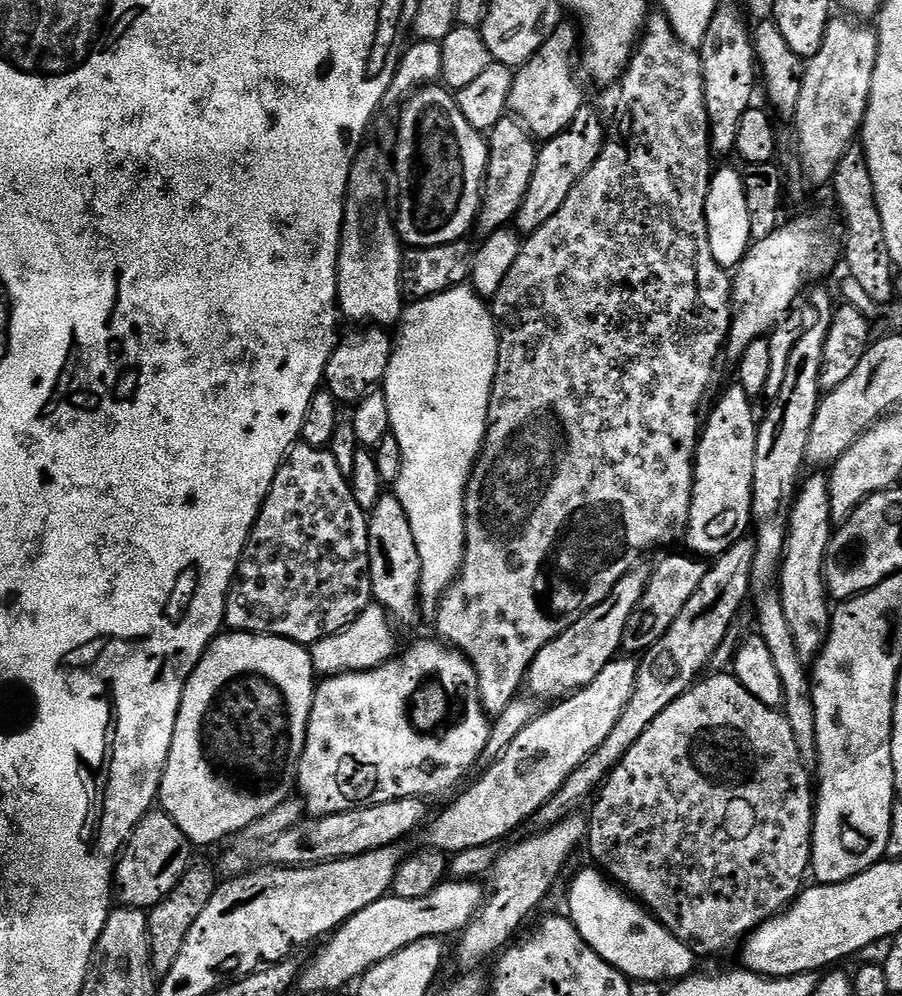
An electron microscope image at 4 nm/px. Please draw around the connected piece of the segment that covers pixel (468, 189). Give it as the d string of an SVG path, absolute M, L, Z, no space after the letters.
M429 86L427 88L420 89L419 92L415 93L415 95L413 95L411 99L407 101L406 107L403 109L403 111L399 113L399 116L400 116L400 128L398 124L398 139L395 141L395 144L394 144L394 149L396 148L396 180L394 176L394 184L395 184L395 187L396 187L396 184L398 187L400 187L400 197L398 197L397 200L395 197L395 200L394 200L394 219L396 222L397 234L400 235L401 241L403 241L403 243L407 245L408 248L429 248L430 246L442 246L443 244L449 244L450 242L454 242L455 240L465 239L465 237L469 235L467 232L470 231L471 228L474 228L474 225L477 223L477 221L479 221L479 218L480 218L480 201L484 195L484 176L488 173L487 139L485 139L485 137L481 135L481 133L477 132L474 126L470 126L470 122L466 122L466 118L462 114L462 110L458 106L458 102L456 101L455 95L453 95L453 93L449 91L449 89L443 86Z

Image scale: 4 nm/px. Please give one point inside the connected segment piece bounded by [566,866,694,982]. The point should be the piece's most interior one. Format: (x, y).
(622, 931)

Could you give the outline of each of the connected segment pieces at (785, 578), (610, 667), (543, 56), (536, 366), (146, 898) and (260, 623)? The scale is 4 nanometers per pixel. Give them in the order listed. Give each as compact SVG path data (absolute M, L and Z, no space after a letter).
M812 474L801 483L796 499L792 501L792 515L788 518L788 541L784 547L784 562L780 565L778 591L782 598L782 610L786 610L786 622L790 625L790 634L794 634L794 643L798 646L798 654L805 662L815 661L824 648L828 637L828 627L832 624L833 609L830 607L828 588L824 584L824 560L828 557L828 544L832 541L834 521L830 506L830 490L828 476Z
M623 658L611 660L602 670L602 674L594 678L594 682L590 682L579 692L573 692L567 698L561 699L555 706L549 707L552 708L549 712L541 711L537 714L518 733L514 742L510 742L503 757L489 763L488 769L436 821L433 819L427 825L428 840L432 843L429 845L437 852L455 854L462 850L470 850L470 846L486 846L503 841L503 836L510 835L519 824L527 825L532 815L546 801L554 798L558 790L562 790L566 778L570 778L570 774L574 774L574 770L578 770L578 766L582 766L582 762L586 762L586 758L590 758L590 754L594 754L594 750L598 750L598 746L602 746L602 742L610 738L610 730L618 726L618 718L622 718L622 710L626 710L630 702L630 694L634 694L638 669L635 659L624 659L628 660Z
M561 22L547 36L534 58L515 69L512 78L508 112L540 142L552 140L565 132L586 104L578 71L578 28L572 24Z
M659 10L653 11L644 23L643 33L637 43L635 52L632 54L632 61L628 64L627 71L624 72L622 79L619 81L619 88L620 97L616 100L616 133L613 136L611 133L605 139L604 148L600 151L600 157L594 162L594 166L590 166L590 170L586 170L586 174L582 174L582 178L574 186L574 190L570 190L570 198L566 198L566 202L562 202L562 210L558 210L558 214L554 214L554 218L550 218L550 222L543 224L537 232L531 233L521 243L518 258L514 262L514 266L510 266L510 274L506 274L506 278L502 281L502 290L498 290L498 294L491 297L490 300L492 314L496 318L500 333L500 349L498 350L496 377L492 383L490 406L488 407L488 429L484 435L480 457L477 458L476 465L472 468L472 476L468 480L468 489L464 495L464 529L466 530L464 561L455 582L448 585L447 590L440 597L440 602L435 609L434 615L436 615L436 628L440 631L438 633L439 639L455 648L457 652L464 653L474 666L474 670L478 674L480 701L484 703L485 712L492 718L496 717L502 710L506 710L506 706L510 706L512 700L517 699L519 692L516 691L522 688L525 683L528 667L532 665L538 650L542 650L542 646L546 646L551 640L558 638L558 634L570 630L570 626L574 626L574 622L578 622L578 618L582 618L587 612L594 610L594 606L598 606L598 602L605 600L610 594L610 590L614 590L614 586L624 575L643 561L640 559L643 558L644 551L647 548L656 548L659 544L664 544L667 540L674 539L679 532L681 535L687 529L688 515L692 505L692 477L694 475L696 445L700 442L700 430L702 427L700 403L703 402L704 395L707 394L708 387L711 386L712 379L716 376L716 363L719 362L720 356L722 360L722 353L725 351L728 342L728 331L732 328L733 277L729 275L725 268L718 266L718 262L714 262L714 254L710 254L710 234L706 226L706 198L708 197L708 187L711 186L714 175L714 163L712 164L714 153L712 143L710 143L710 126L708 125L708 115L706 114L706 90L704 89L704 79L702 78L702 62L700 61L699 51L695 48L687 48L681 42L678 34L674 34L674 30L663 12Z
M149 810L132 832L132 837L122 849L122 855L114 868L114 892L119 903L126 908L152 909L165 900L182 878L182 874L193 863L193 845L188 836L182 834L163 810Z
M303 442L288 453L288 459L278 470L274 482L268 491L268 497L260 507L260 513L256 524L252 527L252 533L248 535L248 547L244 549L240 559L238 575L232 582L232 589L228 592L226 606L224 607L224 622L234 632L255 632L257 636L277 636L292 640L295 644L311 646L322 638L338 634L342 629L349 628L355 620L363 614L373 603L372 579L368 573L370 566L370 554L368 553L368 516L358 506L358 502L352 493L349 477L342 474L334 454L328 448L315 448Z

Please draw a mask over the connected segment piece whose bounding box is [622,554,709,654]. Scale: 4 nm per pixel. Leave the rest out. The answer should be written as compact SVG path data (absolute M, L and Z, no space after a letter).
M691 554L683 555L668 556L656 569L654 567L651 569L648 585L642 594L642 602L638 602L638 606L634 606L634 614L630 614L630 622L626 622L622 645L625 653L643 654L649 648L653 648L658 642L658 638L662 638L662 634L666 634L666 630L670 630L670 626L674 626L674 618L678 618L682 606L686 606L686 602L690 602L690 594L694 594L694 590L698 590L698 586L702 582L702 578L706 578L709 565L703 559Z

